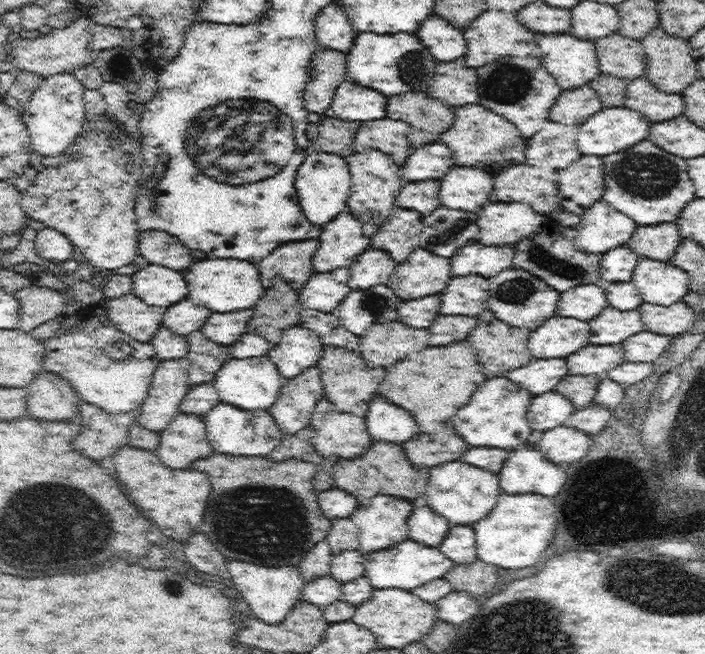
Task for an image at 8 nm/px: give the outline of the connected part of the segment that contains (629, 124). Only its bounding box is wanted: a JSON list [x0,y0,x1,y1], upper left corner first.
[578,107,650,157]

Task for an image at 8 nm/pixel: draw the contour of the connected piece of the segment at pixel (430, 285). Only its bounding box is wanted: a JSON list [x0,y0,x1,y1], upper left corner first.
[387,246,452,300]

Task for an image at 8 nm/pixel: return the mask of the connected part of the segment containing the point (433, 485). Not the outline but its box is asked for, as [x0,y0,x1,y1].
[422,462,501,526]

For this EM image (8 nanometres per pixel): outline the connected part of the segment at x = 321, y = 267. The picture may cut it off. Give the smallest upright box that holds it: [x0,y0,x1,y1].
[314,210,371,272]

